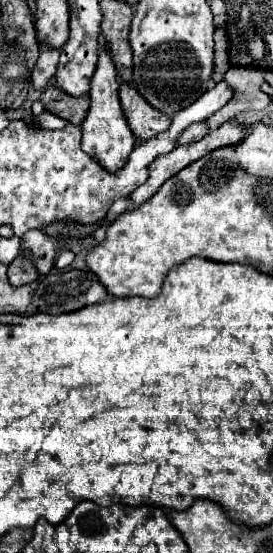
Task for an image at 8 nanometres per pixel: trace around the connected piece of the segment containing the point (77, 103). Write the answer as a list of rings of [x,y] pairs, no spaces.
[[[53,85],[41,93],[41,103],[49,113],[63,117],[71,125],[81,125],[89,109],[89,95],[73,97],[73,95],[67,95],[63,89],[59,89],[57,85]]]

